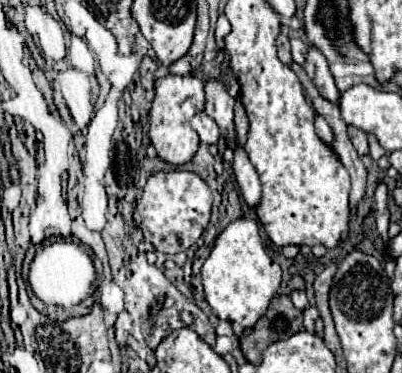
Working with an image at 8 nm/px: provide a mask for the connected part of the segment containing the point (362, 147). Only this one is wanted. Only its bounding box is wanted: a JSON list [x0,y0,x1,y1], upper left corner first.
[347,126,369,156]

